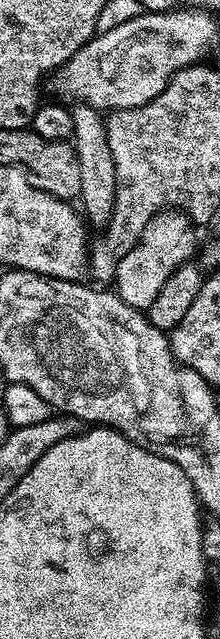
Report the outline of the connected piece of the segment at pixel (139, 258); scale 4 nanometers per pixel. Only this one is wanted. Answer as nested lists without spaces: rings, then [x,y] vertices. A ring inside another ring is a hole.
[[[168,209],[155,215],[144,229],[144,235],[140,235],[136,247],[132,247],[132,251],[120,259],[112,282],[118,297],[137,309],[149,309],[152,299],[160,295],[160,287],[168,283],[168,275],[187,264],[193,258],[190,257],[193,253],[195,256],[194,232],[196,229],[190,218],[179,210]]]

